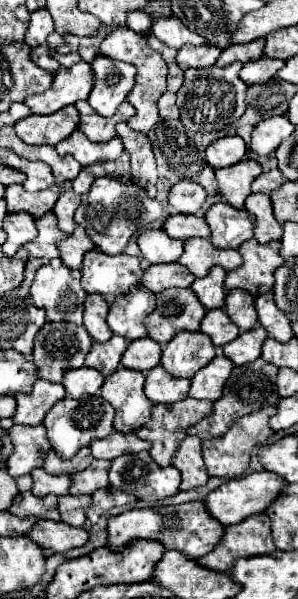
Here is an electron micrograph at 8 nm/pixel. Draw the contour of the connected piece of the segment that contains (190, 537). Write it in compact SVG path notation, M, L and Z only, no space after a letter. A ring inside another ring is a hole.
M187 502L179 506L127 510L109 520L107 532L111 550L121 550L135 538L147 538L147 540L159 540L167 550L181 550L189 558L201 558L209 554L217 546L217 542L221 542L225 526L209 514L205 502Z

